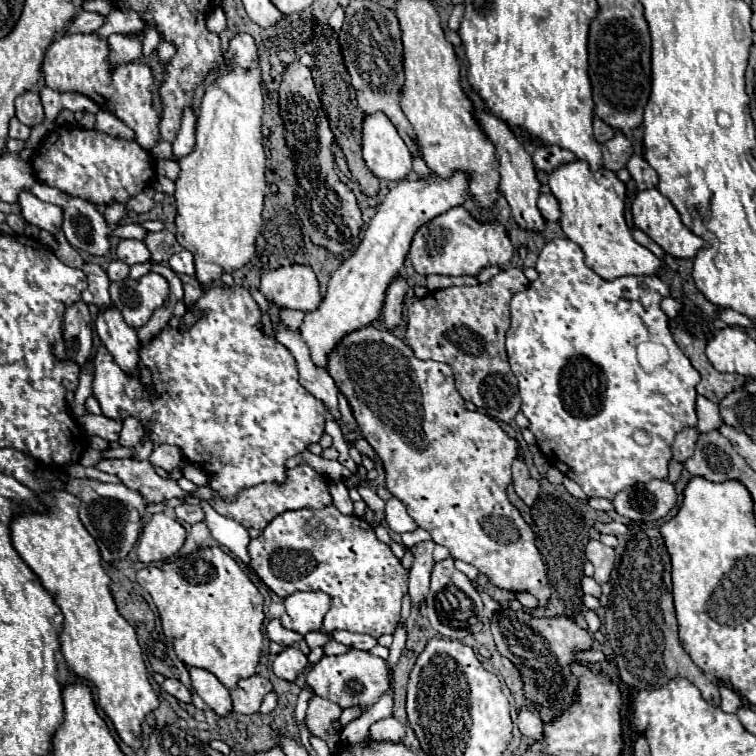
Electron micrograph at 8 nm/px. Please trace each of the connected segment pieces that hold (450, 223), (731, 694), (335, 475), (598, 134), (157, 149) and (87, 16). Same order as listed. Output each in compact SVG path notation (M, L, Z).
M456 206L456 208L436 216L434 220L424 224L416 232L408 258L412 260L414 270L422 276L428 276L428 274L476 276L484 266L506 264L512 258L512 254L514 254L514 246L502 226L480 224L472 218L472 214L468 210L464 210L462 206Z
M720 686L720 696L722 696L722 704L720 708L724 712L736 712L740 708L740 696L732 690L732 688L726 688L726 686Z
M304 450L304 452L300 452L300 454L292 456L292 458L288 458L286 460L286 468L294 468L294 466L298 466L302 462L308 462L318 474L328 476L330 480L342 480L342 478L352 476L350 470L346 466L342 466L338 460L326 460L326 458L316 456L312 452L308 452L308 450Z
M594 118L594 138L600 142L600 144L604 144L606 140L610 140L610 138L614 138L618 134L618 130L614 130L612 126L608 126L606 122L602 122L600 118Z
M160 140L150 152L152 152L154 158L168 158L168 160L174 158L174 156L172 156L172 144L170 144L170 142L164 142L164 140Z
M82 12L68 24L64 34L74 34L74 32L84 32L84 34L88 32L90 34L90 32L96 32L102 26L102 22L104 22L104 16L100 16L96 12Z

